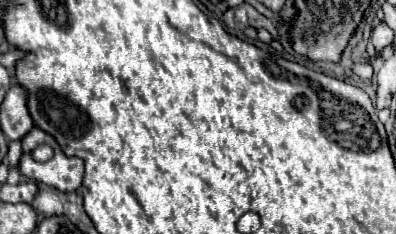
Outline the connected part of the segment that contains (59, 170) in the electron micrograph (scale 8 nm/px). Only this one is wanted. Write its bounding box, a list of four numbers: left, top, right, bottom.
[18,128,84,192]

